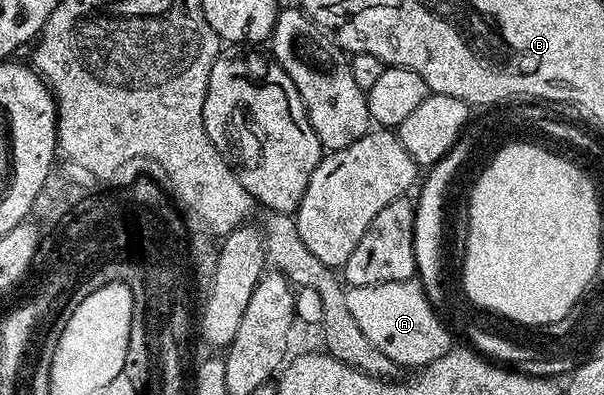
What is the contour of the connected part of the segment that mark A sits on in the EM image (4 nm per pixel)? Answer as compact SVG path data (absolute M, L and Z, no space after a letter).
M417 279L399 283L378 285L354 285L346 288L347 307L355 315L355 323L363 327L363 335L371 339L383 355L387 355L399 367L420 367L439 359L451 347L450 330L437 318L438 310L430 303L424 287Z

